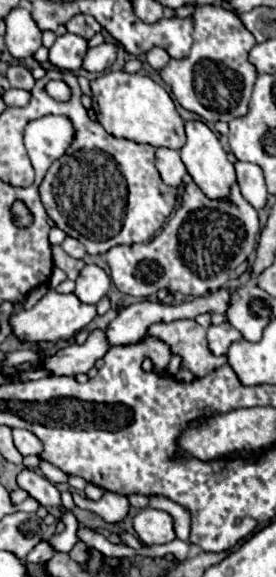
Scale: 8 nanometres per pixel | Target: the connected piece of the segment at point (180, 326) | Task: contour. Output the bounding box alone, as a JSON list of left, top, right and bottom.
[146,320,226,378]

